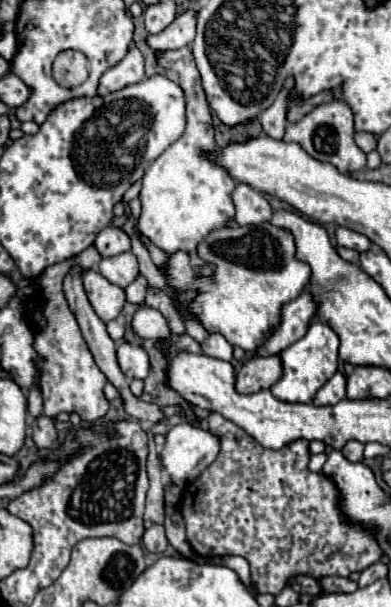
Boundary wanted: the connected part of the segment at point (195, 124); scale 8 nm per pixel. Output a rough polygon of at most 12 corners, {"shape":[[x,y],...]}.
{"shape":[[191,50],[161,52],[187,98],[187,128],[143,174],[137,228],[187,252],[235,218],[237,184],[215,150]]}

